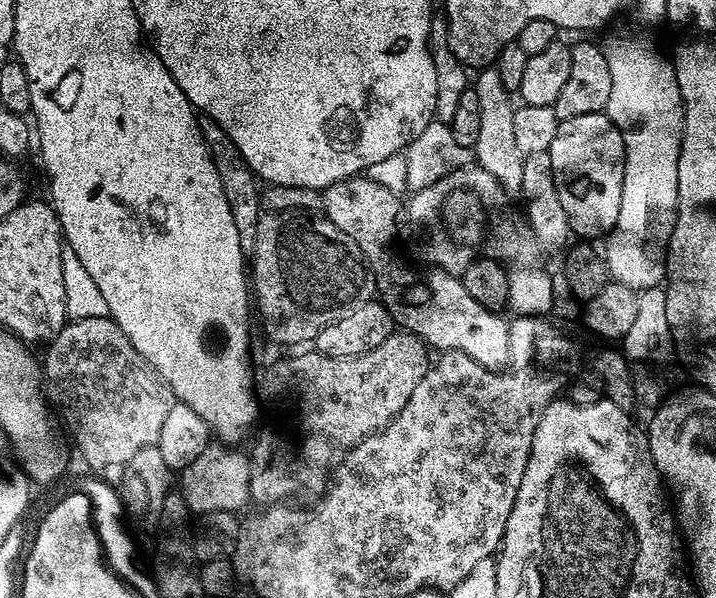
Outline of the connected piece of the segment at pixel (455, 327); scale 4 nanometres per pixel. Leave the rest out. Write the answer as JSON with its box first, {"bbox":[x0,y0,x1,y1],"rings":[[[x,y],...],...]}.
{"bbox":[322,174,512,370],"rings":[[[367,174],[351,176],[349,180],[334,182],[329,188],[323,189],[322,212],[330,222],[334,222],[334,226],[338,226],[338,230],[342,230],[342,234],[350,234],[350,238],[358,242],[365,260],[375,275],[379,299],[392,315],[393,325],[399,326],[403,331],[413,332],[419,340],[428,345],[429,349],[440,348],[441,353],[461,352],[474,358],[474,362],[478,362],[483,368],[500,370],[511,361],[512,336],[509,321],[507,319],[504,321],[499,311],[482,306],[482,302],[474,302],[459,275],[433,267],[428,270],[432,272],[425,274],[424,284],[412,284],[416,280],[415,274],[396,261],[395,254],[388,247],[396,236],[396,219],[399,216],[401,219],[402,216],[402,200],[397,193],[386,190],[386,186],[378,186],[378,182],[374,182]]]}

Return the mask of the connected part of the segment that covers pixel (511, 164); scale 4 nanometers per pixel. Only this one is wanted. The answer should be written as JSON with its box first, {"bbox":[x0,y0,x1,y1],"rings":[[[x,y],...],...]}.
{"bbox":[474,66,524,193],"rings":[[[485,66],[475,73],[474,87],[478,94],[478,142],[474,149],[475,163],[486,174],[496,178],[505,192],[519,193],[522,186],[522,166],[524,155],[518,150],[514,139],[513,93],[498,78],[495,66]]]}

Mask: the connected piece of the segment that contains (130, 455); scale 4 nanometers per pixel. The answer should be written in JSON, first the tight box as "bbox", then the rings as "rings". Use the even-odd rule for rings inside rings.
{"bbox":[42,315,174,468],"rings":[[[107,315],[107,316],[103,316],[103,317],[102,317],[102,318],[82,318],[82,319],[81,319],[81,320],[68,320],[68,321],[67,321],[67,323],[65,323],[65,326],[64,326],[64,329],[63,329],[63,330],[62,330],[62,331],[61,331],[61,332],[59,332],[59,334],[57,334],[57,335],[56,335],[56,336],[55,336],[55,337],[54,337],[54,338],[53,338],[53,339],[52,339],[52,340],[50,340],[50,341],[48,341],[48,343],[47,343],[47,345],[46,345],[46,351],[48,351],[48,353],[46,353],[46,354],[45,354],[45,356],[44,356],[44,360],[43,360],[43,356],[42,356],[42,391],[43,391],[43,393],[44,393],[44,395],[45,395],[45,397],[46,397],[46,400],[47,400],[47,403],[48,403],[48,404],[49,404],[49,405],[51,405],[51,407],[52,407],[52,408],[53,408],[53,409],[55,409],[55,411],[56,411],[56,412],[57,412],[57,413],[58,413],[58,416],[59,416],[59,412],[58,412],[58,411],[60,411],[60,416],[61,416],[61,417],[60,417],[60,416],[59,416],[59,419],[60,419],[60,420],[61,420],[61,421],[62,421],[62,424],[63,424],[63,420],[62,420],[62,419],[64,419],[64,424],[65,424],[65,425],[64,425],[64,424],[63,424],[63,427],[64,427],[64,428],[65,428],[65,429],[66,429],[66,432],[67,432],[67,428],[66,428],[66,427],[68,427],[68,432],[69,432],[69,433],[68,433],[68,432],[67,432],[67,435],[68,435],[68,436],[69,436],[69,437],[70,437],[70,440],[71,440],[71,436],[70,436],[70,435],[72,435],[72,440],[73,440],[73,442],[74,442],[74,443],[76,443],[76,448],[77,448],[77,450],[78,450],[78,451],[80,451],[80,456],[81,456],[81,458],[82,458],[82,459],[84,459],[84,460],[85,460],[85,462],[86,462],[86,463],[88,463],[88,464],[89,464],[89,466],[90,466],[90,467],[92,467],[92,468],[104,468],[104,467],[106,467],[106,466],[107,466],[107,464],[124,464],[124,465],[127,465],[127,464],[128,464],[128,463],[129,463],[129,462],[130,462],[130,461],[132,461],[132,459],[133,459],[133,458],[134,458],[134,454],[138,454],[138,450],[139,450],[139,449],[140,449],[140,448],[145,448],[145,447],[146,447],[146,446],[150,446],[150,445],[151,445],[151,444],[156,444],[156,443],[157,443],[157,442],[158,442],[158,433],[159,433],[159,431],[161,431],[161,430],[162,430],[162,418],[166,418],[166,414],[167,414],[167,413],[168,413],[168,411],[169,411],[169,410],[170,410],[170,406],[171,406],[171,405],[172,405],[172,404],[173,404],[173,402],[174,402],[174,397],[173,397],[173,395],[172,395],[172,391],[171,391],[171,390],[170,390],[170,389],[169,389],[169,388],[167,388],[167,387],[166,387],[166,385],[165,385],[165,384],[164,384],[164,383],[163,383],[163,382],[162,382],[162,378],[161,378],[161,377],[160,377],[160,375],[158,375],[158,373],[157,373],[157,372],[155,372],[155,371],[154,371],[154,369],[152,369],[152,367],[151,367],[151,366],[150,366],[150,362],[146,362],[146,358],[142,358],[142,354],[138,354],[138,350],[134,350],[134,346],[130,346],[130,342],[129,342],[129,341],[128,341],[128,339],[127,339],[127,338],[126,338],[126,334],[122,334],[122,330],[121,330],[121,329],[120,329],[120,327],[118,327],[118,325],[117,325],[117,324],[115,324],[115,323],[114,323],[114,321],[112,321],[112,317],[111,317],[111,316],[109,316],[109,315]]]}

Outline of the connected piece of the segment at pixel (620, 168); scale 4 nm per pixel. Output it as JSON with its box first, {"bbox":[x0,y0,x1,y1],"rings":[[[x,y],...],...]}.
{"bbox":[548,112,624,238],"rings":[[[595,112],[594,114],[578,114],[578,118],[566,118],[560,121],[558,126],[558,134],[554,134],[554,142],[550,142],[548,147],[550,154],[550,166],[554,174],[554,186],[558,186],[558,199],[562,202],[562,206],[566,210],[566,218],[572,227],[572,236],[576,238],[592,238],[588,236],[607,237],[611,232],[614,222],[618,218],[618,209],[622,207],[622,178],[624,177],[624,143],[622,142],[622,134],[618,130],[618,126],[614,126],[614,122],[604,112]]]}

